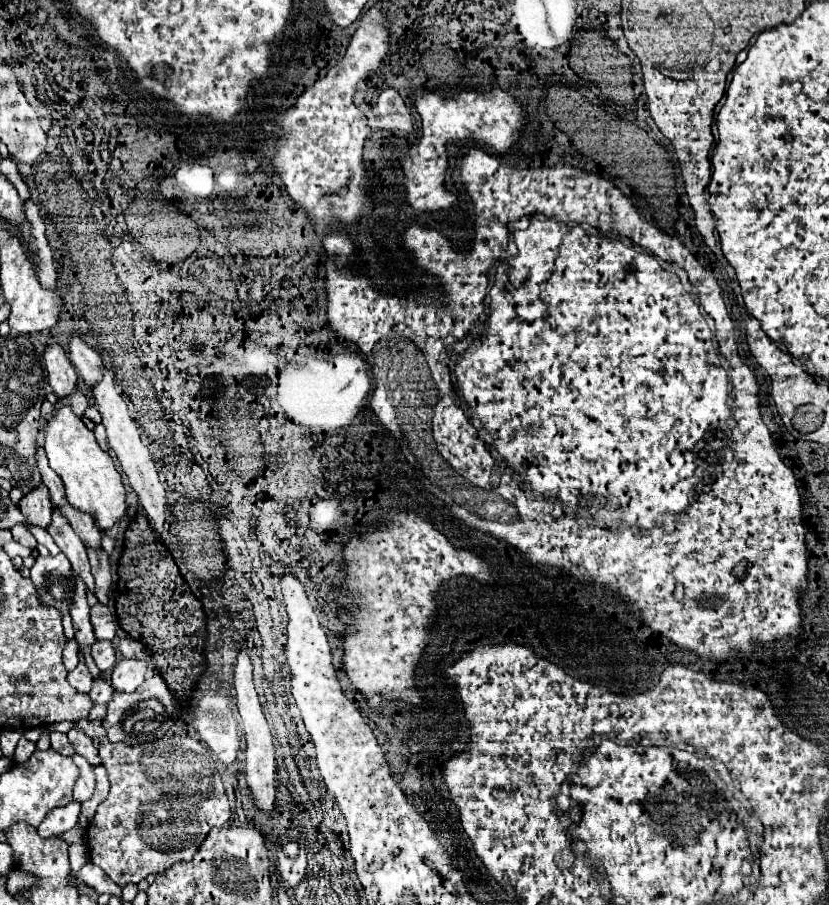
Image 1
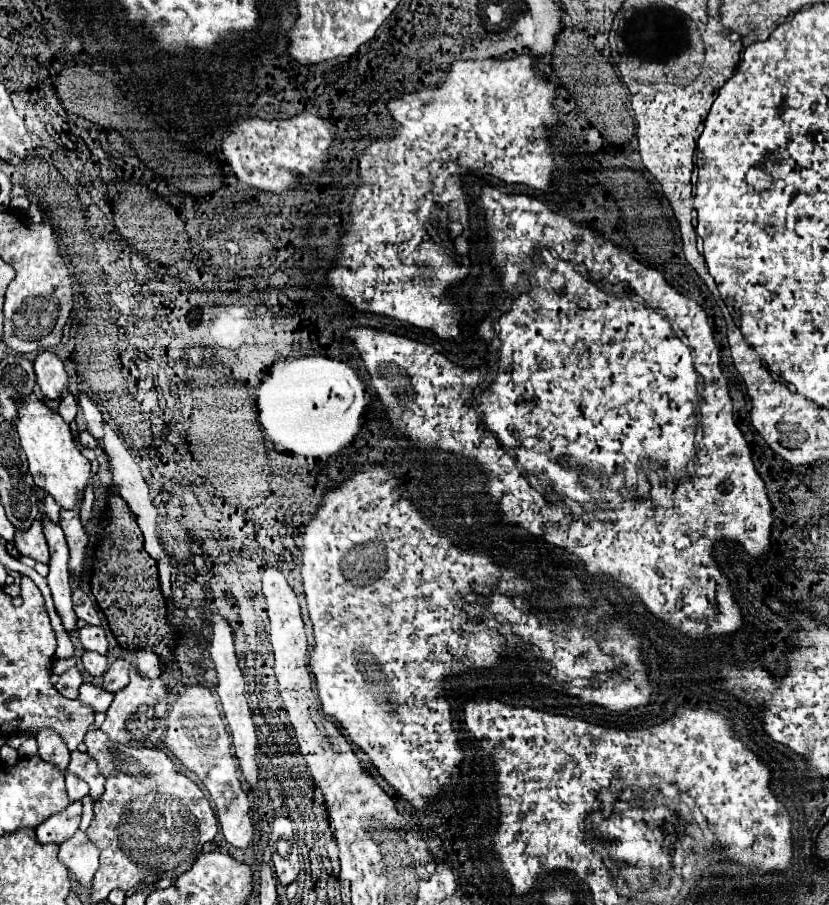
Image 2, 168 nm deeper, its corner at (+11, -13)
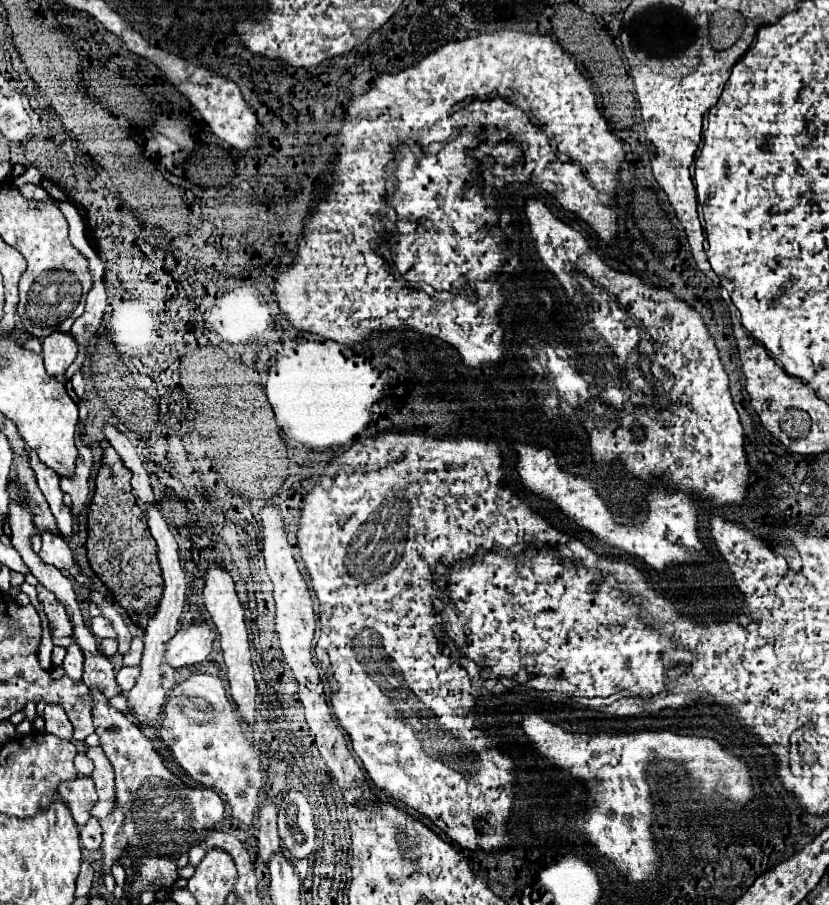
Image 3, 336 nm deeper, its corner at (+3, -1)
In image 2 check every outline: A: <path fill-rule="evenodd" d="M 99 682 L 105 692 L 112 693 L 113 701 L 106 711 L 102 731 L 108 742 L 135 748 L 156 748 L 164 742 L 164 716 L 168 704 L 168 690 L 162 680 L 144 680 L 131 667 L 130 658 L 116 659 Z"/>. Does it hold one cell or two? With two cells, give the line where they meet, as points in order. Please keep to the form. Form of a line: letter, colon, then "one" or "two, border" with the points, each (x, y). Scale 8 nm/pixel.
A: two, border (131, 667), (128, 674), (128, 683), (113, 695)

